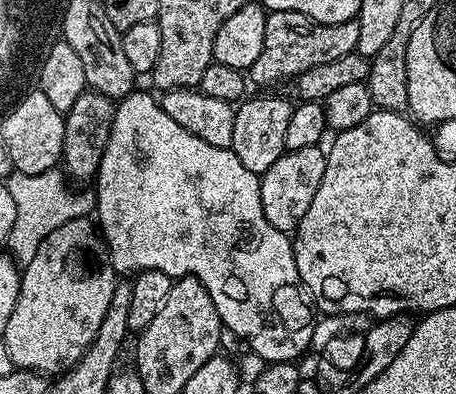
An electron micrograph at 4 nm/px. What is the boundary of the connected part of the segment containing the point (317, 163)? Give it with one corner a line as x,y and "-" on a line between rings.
321,145
299,147
299,151
286,151
282,157
275,159
275,163
271,163
271,167
267,167
265,173
260,174
263,215
267,215
267,223
271,223
271,227
286,235
297,232
303,215
307,215
307,207
311,207
311,199
315,199
315,191
319,191
319,183
323,183
325,155
326,150

